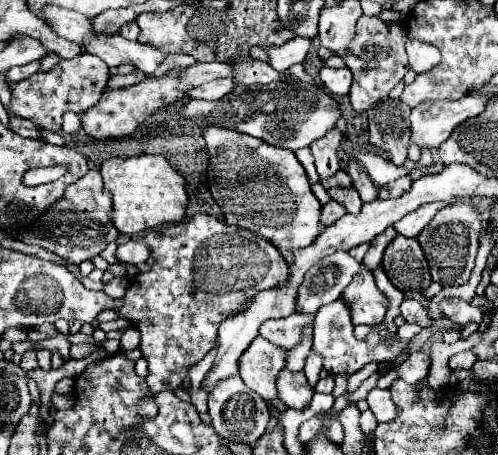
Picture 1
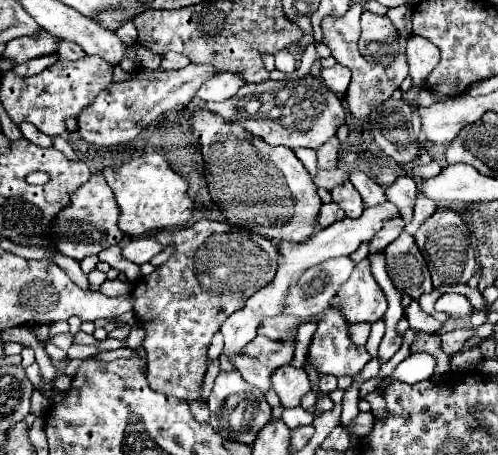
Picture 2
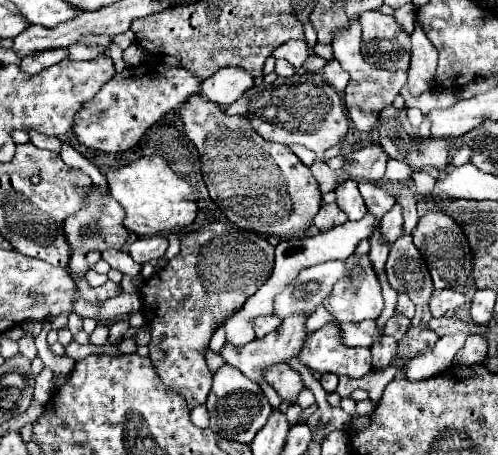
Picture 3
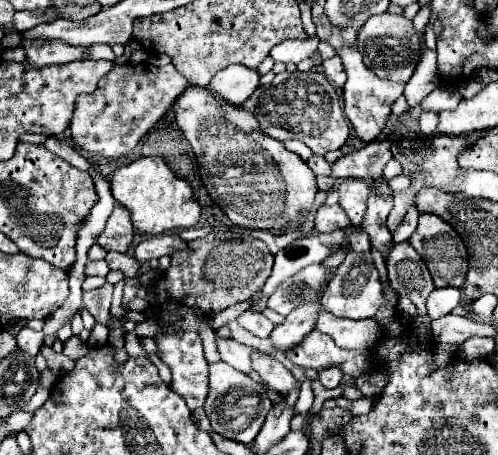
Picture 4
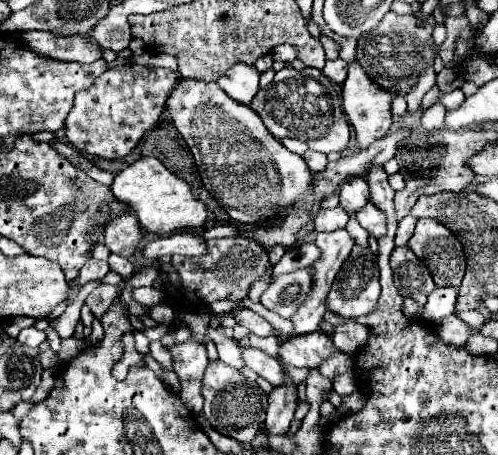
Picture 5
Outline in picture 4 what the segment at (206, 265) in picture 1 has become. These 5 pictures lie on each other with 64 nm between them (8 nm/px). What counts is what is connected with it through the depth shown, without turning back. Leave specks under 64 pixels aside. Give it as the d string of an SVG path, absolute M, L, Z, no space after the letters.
M214 232L214 234L208 234L206 238L194 240L190 244L192 244L192 248L188 252L172 254L172 262L166 272L166 278L162 274L150 288L154 294L158 294L156 300L152 302L152 306L164 312L164 316L160 318L162 330L154 340L160 348L160 360L172 370L172 386L170 388L186 400L190 410L196 410L196 408L204 406L206 392L208 392L208 362L204 358L202 340L198 334L198 324L228 306L248 300L258 288L262 288L272 272L274 258L262 240L256 240L252 236L232 234L232 232Z

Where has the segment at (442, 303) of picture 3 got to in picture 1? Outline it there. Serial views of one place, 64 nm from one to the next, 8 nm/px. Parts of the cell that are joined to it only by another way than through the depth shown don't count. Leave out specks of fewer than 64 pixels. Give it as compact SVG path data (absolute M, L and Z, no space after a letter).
M444 298L441 302L441 310L452 322L469 323L472 320L480 322L482 320L482 310L460 300L460 298Z

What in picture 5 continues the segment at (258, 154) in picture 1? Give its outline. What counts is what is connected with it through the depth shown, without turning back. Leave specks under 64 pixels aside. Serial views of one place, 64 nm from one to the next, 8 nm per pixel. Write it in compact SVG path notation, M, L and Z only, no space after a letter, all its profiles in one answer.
M178 76L178 84L166 100L166 110L170 112L176 130L192 150L206 190L220 202L220 206L230 214L234 222L240 222L248 228L256 228L258 224L272 224L280 208L292 206L298 198L312 192L312 172L308 170L304 160L298 154L286 150L268 132L260 116L250 106L230 100L230 96L216 82Z

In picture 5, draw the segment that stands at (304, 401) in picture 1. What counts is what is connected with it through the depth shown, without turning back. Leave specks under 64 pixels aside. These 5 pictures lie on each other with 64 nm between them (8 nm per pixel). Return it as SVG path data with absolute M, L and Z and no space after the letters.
M242 348L242 358L250 370L254 370L258 376L268 380L272 386L278 386L280 382L284 382L284 370L280 362L276 362L276 358L268 356L266 352L258 348Z

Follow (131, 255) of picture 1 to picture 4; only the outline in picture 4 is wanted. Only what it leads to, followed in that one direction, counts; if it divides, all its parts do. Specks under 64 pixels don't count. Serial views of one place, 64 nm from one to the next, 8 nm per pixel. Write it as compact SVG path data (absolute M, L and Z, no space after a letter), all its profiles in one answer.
M162 234L162 236L148 236L134 248L134 258L138 262L160 258L164 254L172 254L178 250L186 250L188 244L178 238L176 234Z

